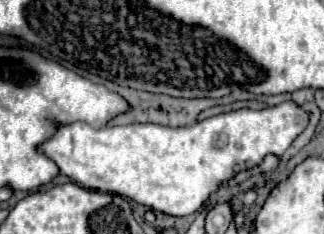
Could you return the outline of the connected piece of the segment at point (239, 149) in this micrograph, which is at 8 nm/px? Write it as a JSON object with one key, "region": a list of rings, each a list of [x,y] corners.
{"region":[[[294,102],[264,110],[242,108],[182,128],[128,124],[94,130],[74,122],[58,126],[56,134],[40,146],[40,152],[52,158],[64,176],[84,188],[112,192],[170,216],[188,216],[198,212],[238,172],[258,166],[266,154],[282,156],[306,126],[308,114]]]}

